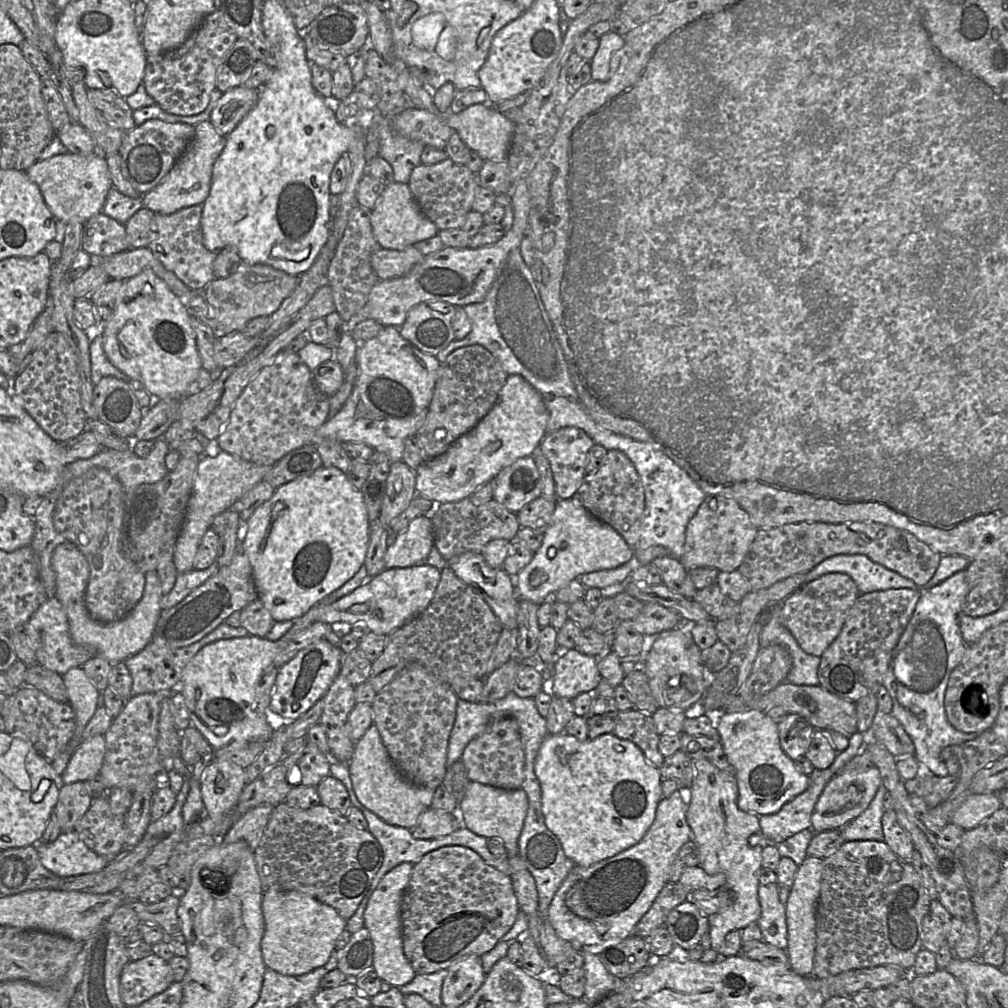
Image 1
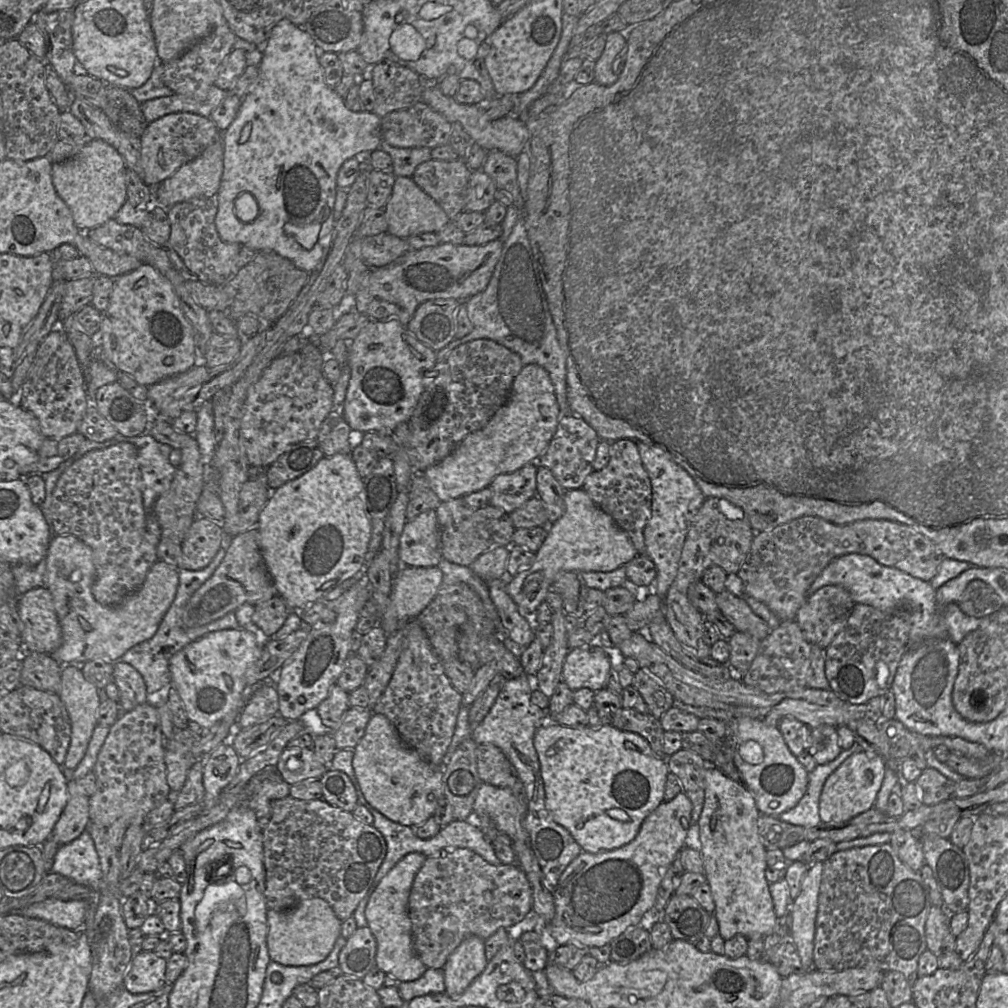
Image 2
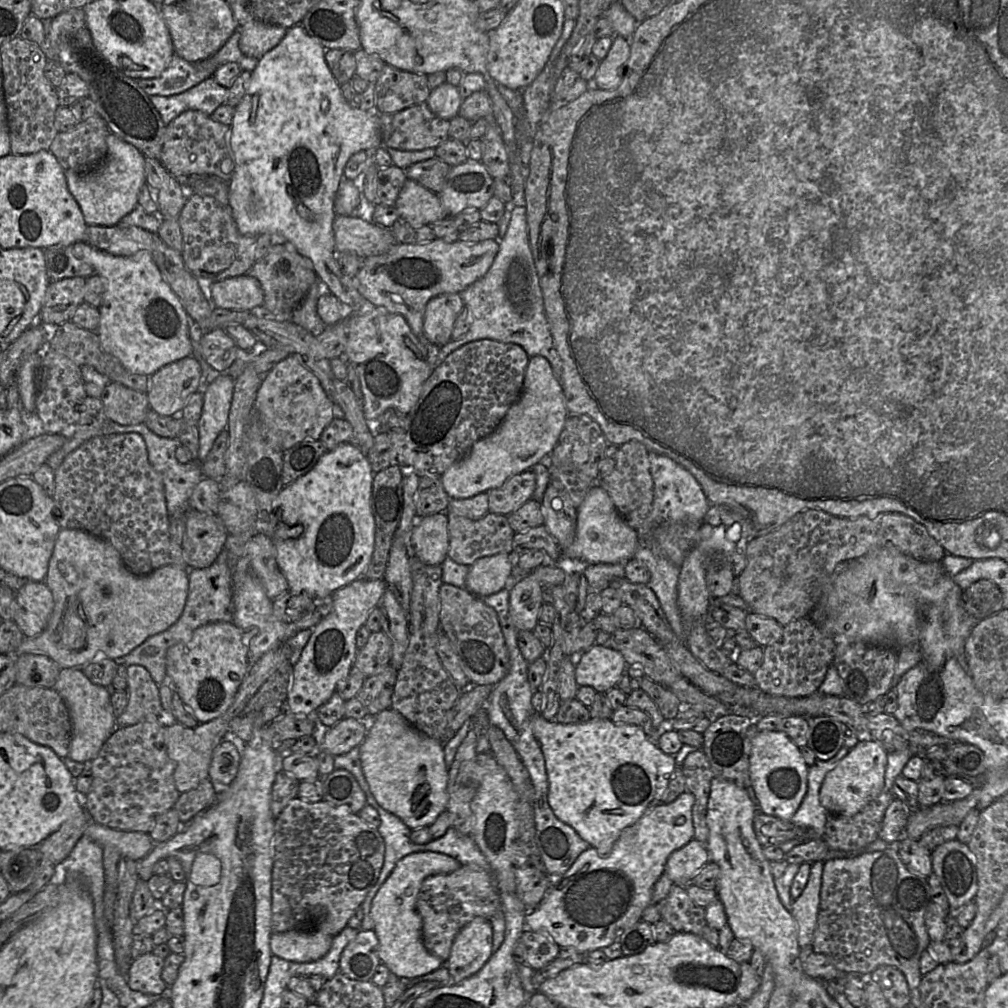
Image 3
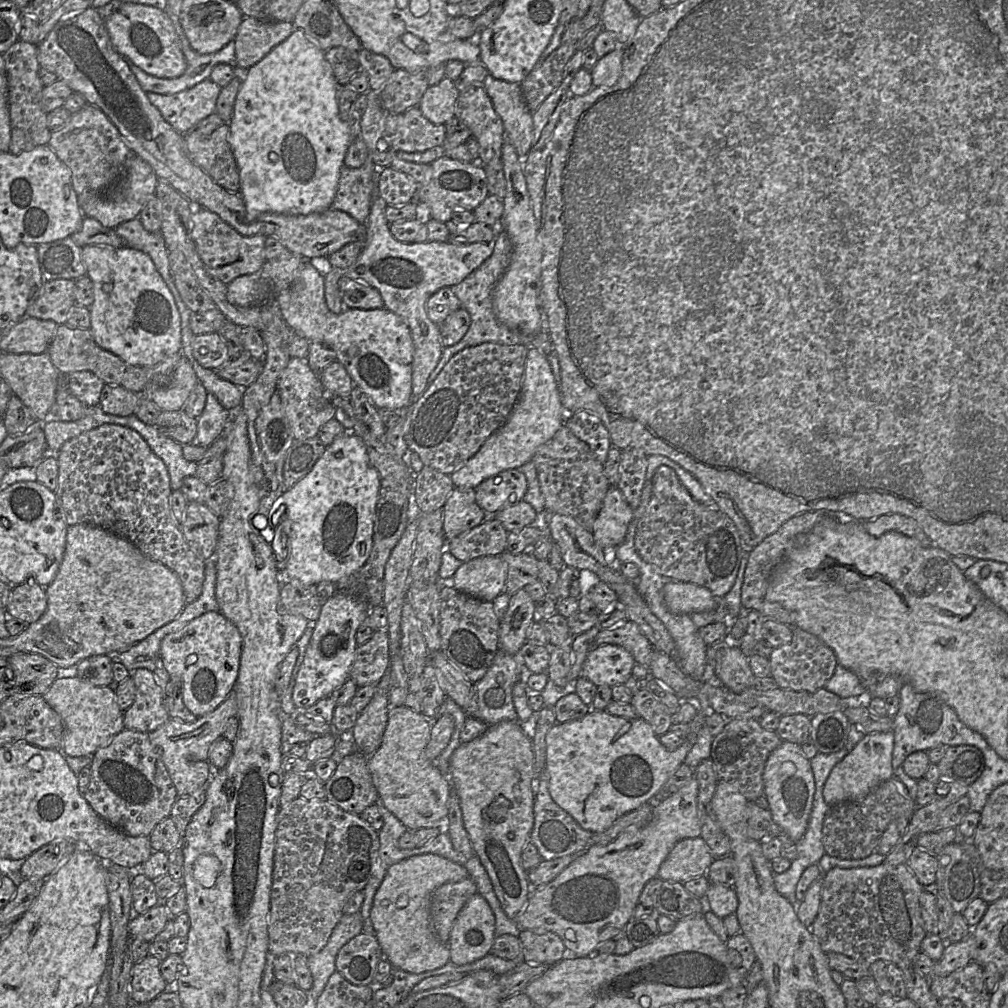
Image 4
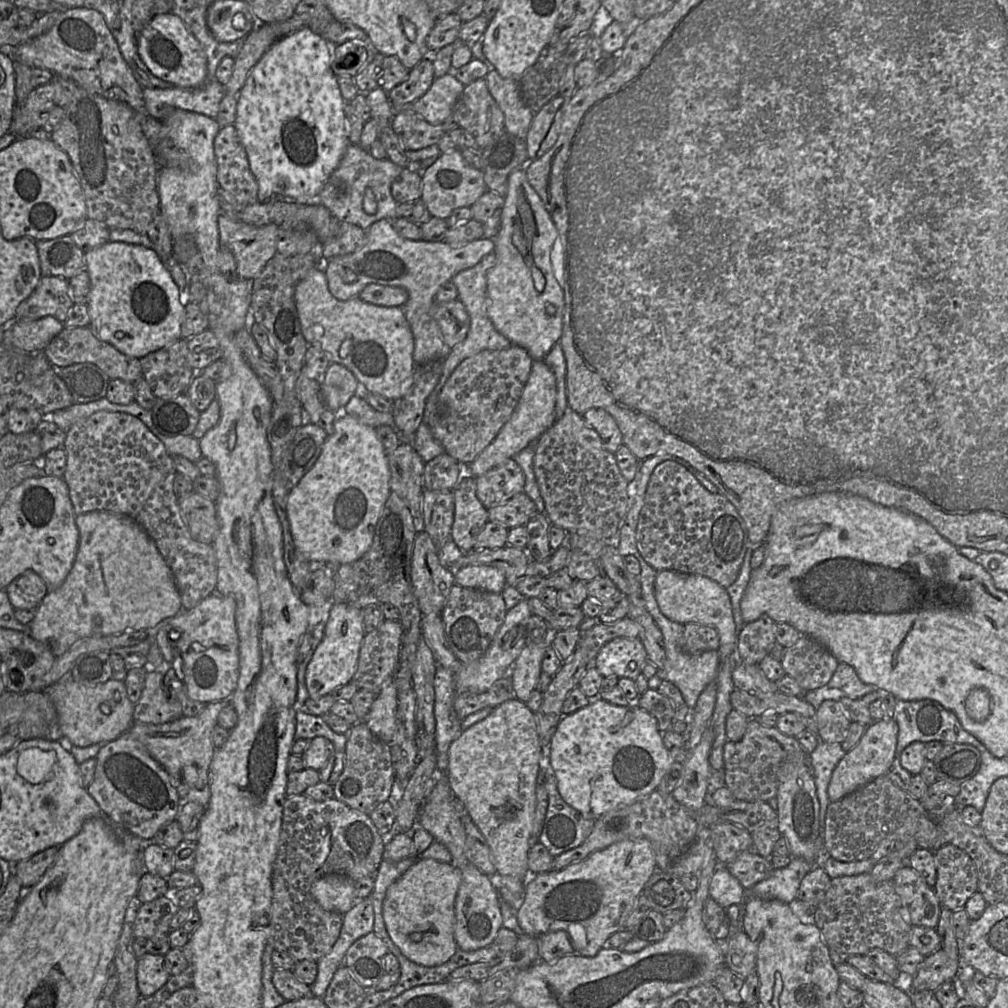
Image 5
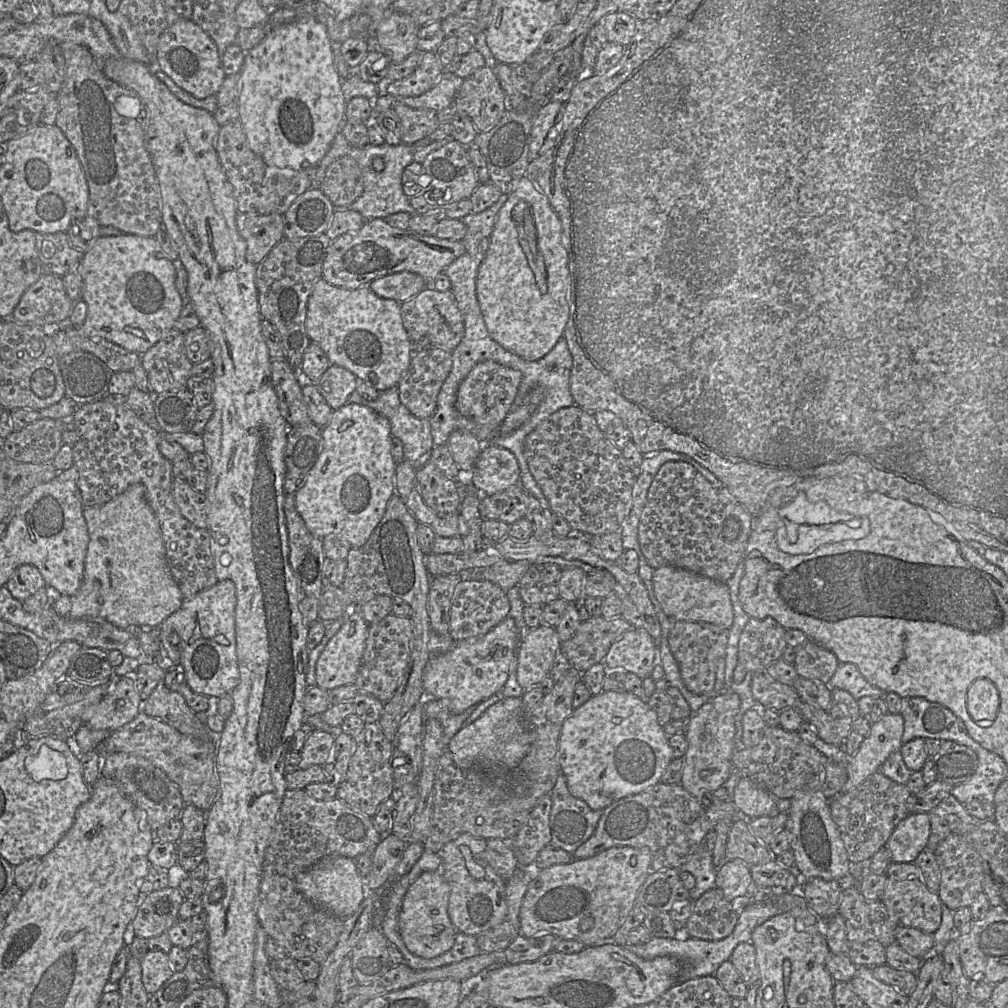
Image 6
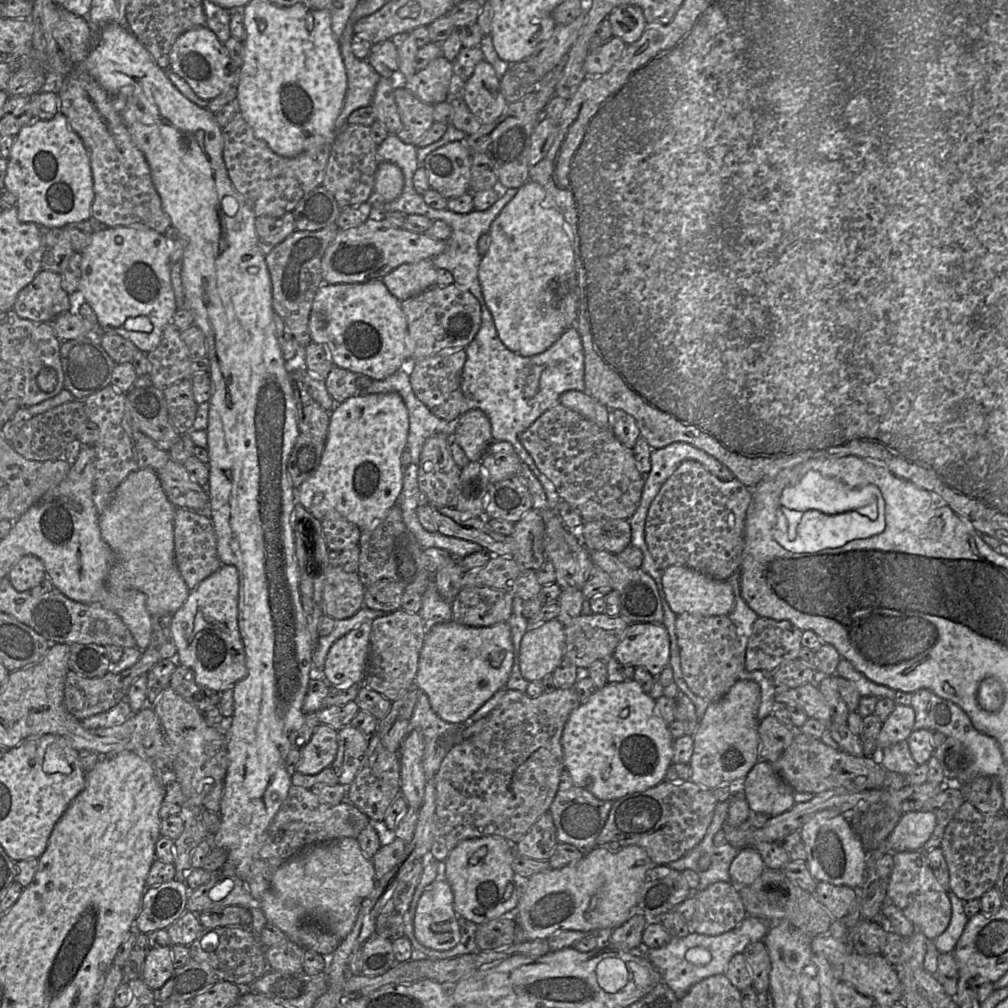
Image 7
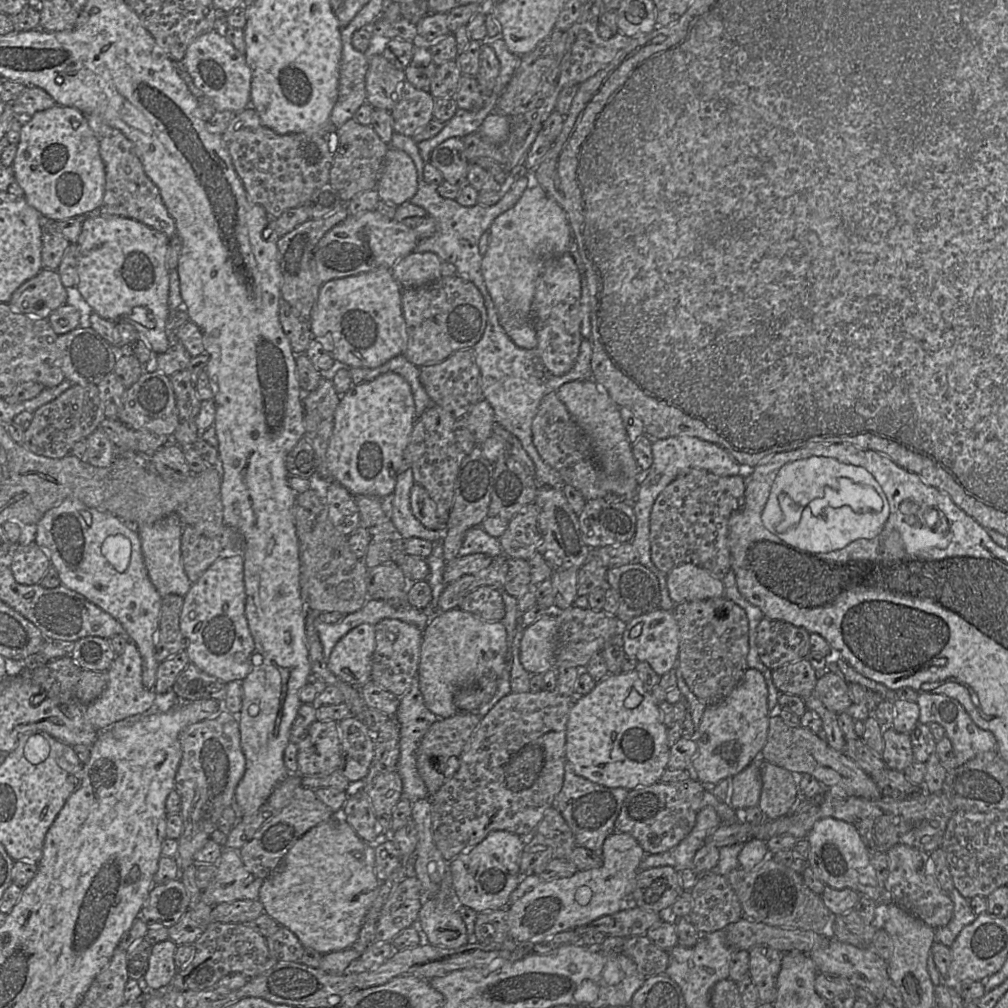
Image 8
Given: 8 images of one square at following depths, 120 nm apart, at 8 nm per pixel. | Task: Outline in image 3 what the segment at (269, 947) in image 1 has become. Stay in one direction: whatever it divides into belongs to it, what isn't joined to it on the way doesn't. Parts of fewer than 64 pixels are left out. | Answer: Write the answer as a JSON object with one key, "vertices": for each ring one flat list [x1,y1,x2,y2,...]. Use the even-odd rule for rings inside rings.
{"vertices":[[315,927,272,933,269,944,272,956,289,962,307,963,325,956,332,940,332,936]]}

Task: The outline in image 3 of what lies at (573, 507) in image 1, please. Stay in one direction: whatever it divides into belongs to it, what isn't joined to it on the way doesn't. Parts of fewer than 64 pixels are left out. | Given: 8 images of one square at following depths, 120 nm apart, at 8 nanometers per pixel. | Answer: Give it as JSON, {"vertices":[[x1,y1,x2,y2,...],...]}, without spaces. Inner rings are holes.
{"vertices":[[599,484,591,487,577,509,576,534,573,543,561,552,563,559,579,559,588,564,625,563,638,547,638,534,618,513,609,494],[533,573,517,581,509,592,509,616,517,631,532,631,538,622,543,588]]}

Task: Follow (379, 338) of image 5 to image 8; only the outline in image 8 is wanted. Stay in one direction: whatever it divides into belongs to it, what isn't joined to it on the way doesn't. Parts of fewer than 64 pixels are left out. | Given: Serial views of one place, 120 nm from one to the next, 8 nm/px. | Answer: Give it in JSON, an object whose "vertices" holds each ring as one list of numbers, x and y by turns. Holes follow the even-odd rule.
{"vertices":[[379,267,368,272,329,280,328,282,321,285,318,297,311,311,309,324,313,338,322,338,323,347,330,353,331,357,334,360,345,364,347,367,375,368,386,363,392,357,404,353,406,348,407,334,405,320,402,311,401,290,402,288,394,279,391,269,388,269,386,267]]}

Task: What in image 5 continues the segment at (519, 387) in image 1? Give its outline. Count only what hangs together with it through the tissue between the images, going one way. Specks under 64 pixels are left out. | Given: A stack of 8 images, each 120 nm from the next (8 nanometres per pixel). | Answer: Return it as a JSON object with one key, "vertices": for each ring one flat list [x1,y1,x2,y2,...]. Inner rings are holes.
{"vertices":[[533,360,528,380,519,398,512,415,499,430,493,441,471,462,464,467,464,473,470,473,477,478,490,469,502,464,507,459,513,458,531,442,537,439,556,420,556,379,553,371,544,360]]}

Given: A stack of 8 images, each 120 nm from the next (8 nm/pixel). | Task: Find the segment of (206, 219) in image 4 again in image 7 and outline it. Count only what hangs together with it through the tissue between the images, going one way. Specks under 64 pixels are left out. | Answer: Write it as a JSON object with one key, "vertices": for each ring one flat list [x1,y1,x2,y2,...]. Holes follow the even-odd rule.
{"vertices":[[288,212,280,217,256,217,255,231,258,247,266,256,276,245,295,231,293,213]]}

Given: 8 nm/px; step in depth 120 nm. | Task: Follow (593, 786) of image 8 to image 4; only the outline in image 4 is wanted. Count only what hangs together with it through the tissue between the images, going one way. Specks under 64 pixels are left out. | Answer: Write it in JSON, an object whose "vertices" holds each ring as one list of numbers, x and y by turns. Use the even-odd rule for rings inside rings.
{"vertices":[[546,772,535,780,534,795,534,826,530,842,537,847,544,861,573,855,589,847,593,833,583,829,570,814,554,802,549,793]]}

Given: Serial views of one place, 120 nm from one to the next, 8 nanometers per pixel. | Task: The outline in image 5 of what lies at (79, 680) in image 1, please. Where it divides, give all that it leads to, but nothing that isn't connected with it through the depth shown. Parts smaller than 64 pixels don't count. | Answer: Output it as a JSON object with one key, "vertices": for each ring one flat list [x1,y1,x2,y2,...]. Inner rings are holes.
{"vertices":[[67,676,42,691,52,700,62,734,72,745,86,747,109,742,127,732,134,722,134,704,127,696,124,681,110,678,104,683,85,685]]}

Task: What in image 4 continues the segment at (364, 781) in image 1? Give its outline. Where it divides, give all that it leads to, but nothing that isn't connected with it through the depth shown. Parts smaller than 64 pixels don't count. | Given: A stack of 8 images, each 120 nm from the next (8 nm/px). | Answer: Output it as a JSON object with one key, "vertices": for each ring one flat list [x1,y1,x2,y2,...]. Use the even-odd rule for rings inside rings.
{"vertices":[[406,706,392,708,388,713,388,722,379,748,370,755,368,767,373,783,384,806,393,813,408,830,425,827,438,827,441,832,448,832,447,801,451,789,449,777,440,772,426,756,426,746,430,740,435,719,418,713]]}

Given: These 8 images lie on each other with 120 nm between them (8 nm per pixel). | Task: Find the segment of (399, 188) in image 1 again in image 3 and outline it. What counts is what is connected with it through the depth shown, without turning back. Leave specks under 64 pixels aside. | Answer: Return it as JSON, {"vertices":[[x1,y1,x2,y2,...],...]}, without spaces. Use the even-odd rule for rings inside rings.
{"vertices":[[411,179,405,181,394,207,399,220,413,227,431,225,447,217,438,195]]}

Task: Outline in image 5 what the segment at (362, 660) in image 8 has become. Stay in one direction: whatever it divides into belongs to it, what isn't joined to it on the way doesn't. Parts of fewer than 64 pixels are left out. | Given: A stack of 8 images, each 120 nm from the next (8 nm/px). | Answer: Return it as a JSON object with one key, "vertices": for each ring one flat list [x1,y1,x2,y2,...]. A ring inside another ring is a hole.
{"vertices":[[333,603,328,611,324,636,314,651,305,672,305,683,310,698,318,699,331,694,338,687,351,682,363,639,362,609,345,603]]}

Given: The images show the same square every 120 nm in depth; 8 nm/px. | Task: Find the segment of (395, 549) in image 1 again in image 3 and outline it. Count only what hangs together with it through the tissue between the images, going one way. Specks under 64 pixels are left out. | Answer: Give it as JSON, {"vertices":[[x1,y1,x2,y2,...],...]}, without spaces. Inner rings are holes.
{"vertices":[[446,512,418,519,410,535,412,555,426,565,439,565,447,557,448,518]]}

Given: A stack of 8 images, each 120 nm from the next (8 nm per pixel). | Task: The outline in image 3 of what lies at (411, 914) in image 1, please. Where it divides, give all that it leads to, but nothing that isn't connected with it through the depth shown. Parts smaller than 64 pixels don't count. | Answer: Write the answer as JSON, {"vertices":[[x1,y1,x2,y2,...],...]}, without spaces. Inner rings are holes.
{"vertices":[[466,864,448,874,426,877,417,896,416,908,422,918,424,946,445,962,460,929,476,916,490,919,501,911,501,901,492,873,477,864],[533,865,515,868,514,873,516,893,524,903,526,912,535,909,554,879,551,879,543,868,538,869]]}

